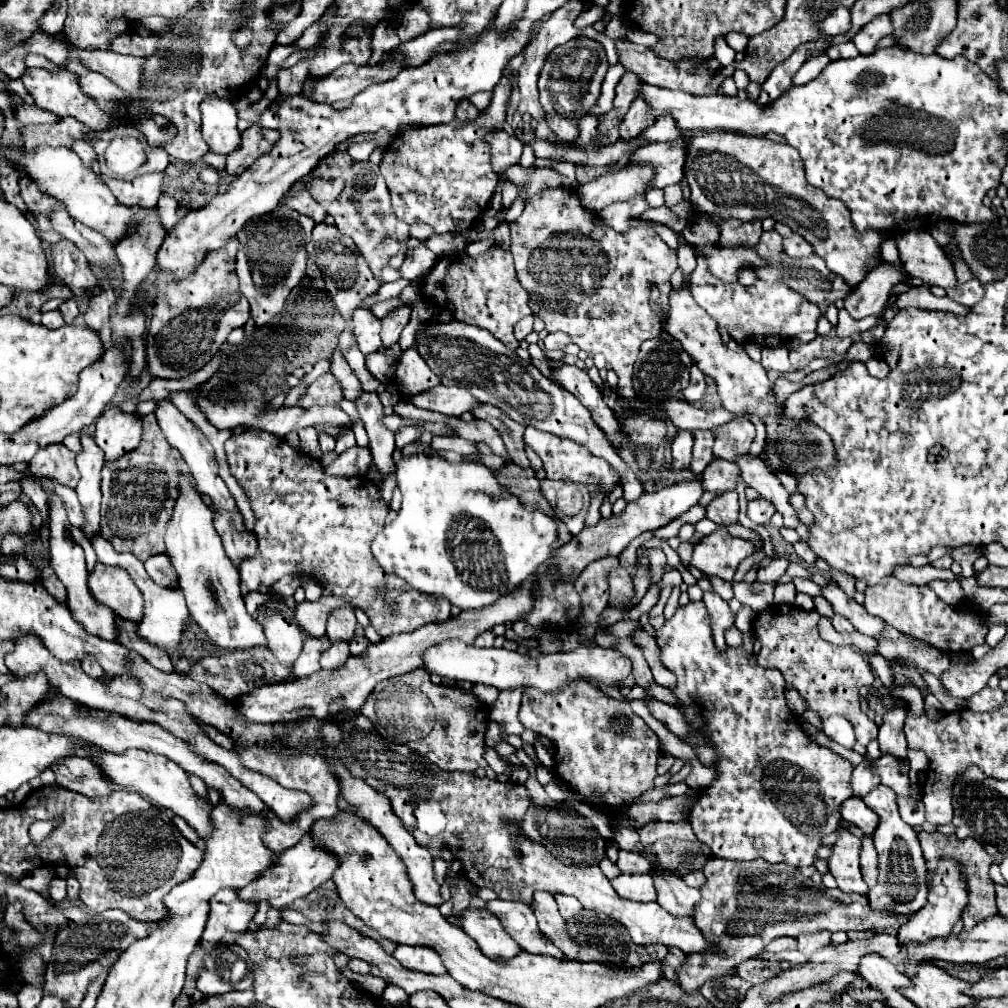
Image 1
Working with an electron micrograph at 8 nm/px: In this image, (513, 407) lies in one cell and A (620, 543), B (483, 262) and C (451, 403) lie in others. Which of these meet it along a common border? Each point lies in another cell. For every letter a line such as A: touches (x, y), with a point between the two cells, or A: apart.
A: touches (637, 499)
B: touches (484, 329)
C: touches (464, 389)

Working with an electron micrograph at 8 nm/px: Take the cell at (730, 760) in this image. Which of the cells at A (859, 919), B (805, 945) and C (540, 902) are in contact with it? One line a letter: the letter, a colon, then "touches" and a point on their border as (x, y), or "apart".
A: touches (755, 859)
B: apart
C: apart

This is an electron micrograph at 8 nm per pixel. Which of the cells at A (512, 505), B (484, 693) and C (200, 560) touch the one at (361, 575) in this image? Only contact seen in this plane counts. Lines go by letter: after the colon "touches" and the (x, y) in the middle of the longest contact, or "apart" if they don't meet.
A: touches (398, 576)
B: apart
C: touches (239, 582)

